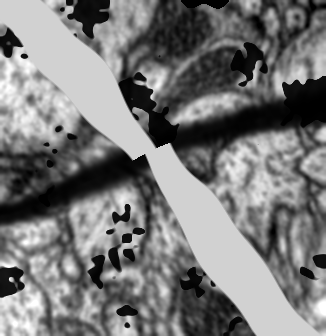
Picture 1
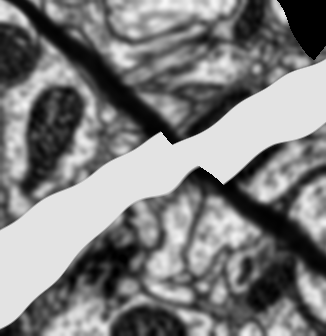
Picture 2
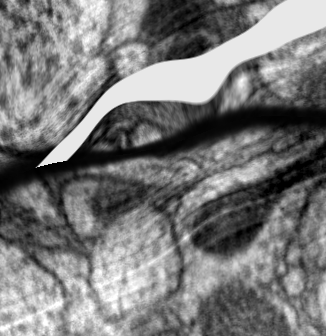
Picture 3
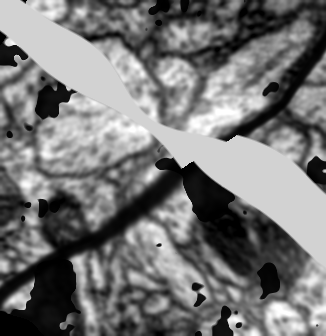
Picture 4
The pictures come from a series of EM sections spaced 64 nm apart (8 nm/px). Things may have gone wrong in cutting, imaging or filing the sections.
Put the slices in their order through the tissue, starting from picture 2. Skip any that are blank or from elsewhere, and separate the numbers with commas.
2, 3, 4, 1

